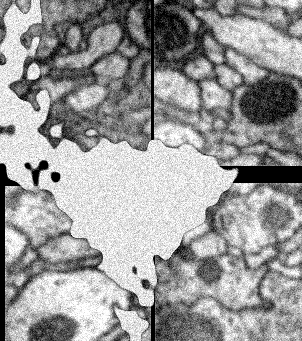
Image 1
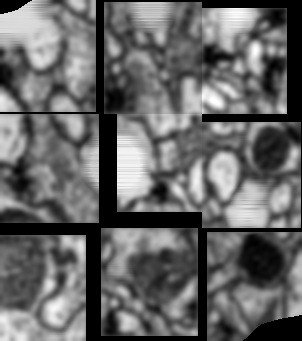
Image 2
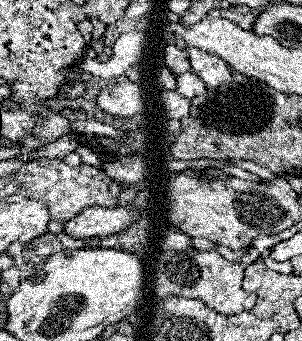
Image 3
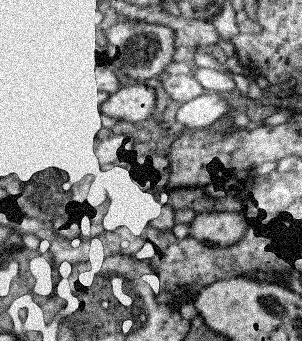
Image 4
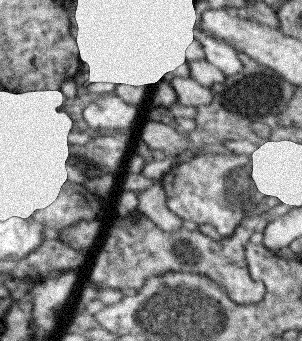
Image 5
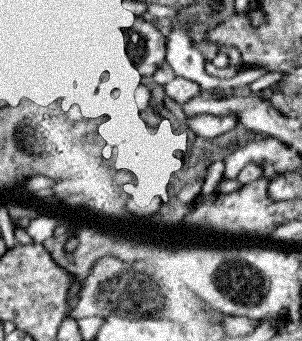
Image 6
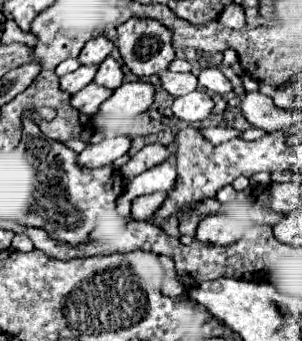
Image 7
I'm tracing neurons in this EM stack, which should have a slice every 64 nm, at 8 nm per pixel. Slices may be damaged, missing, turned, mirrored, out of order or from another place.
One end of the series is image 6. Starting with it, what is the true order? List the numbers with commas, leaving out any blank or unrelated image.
6, 1, 3, 5, 2, 4, 7

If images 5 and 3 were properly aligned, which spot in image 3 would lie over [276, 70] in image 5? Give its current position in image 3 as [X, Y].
[259, 78]

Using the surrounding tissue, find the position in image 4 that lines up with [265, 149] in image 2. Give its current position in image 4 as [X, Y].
[138, 53]

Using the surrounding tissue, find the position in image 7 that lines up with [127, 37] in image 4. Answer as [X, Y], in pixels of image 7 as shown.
[136, 33]

